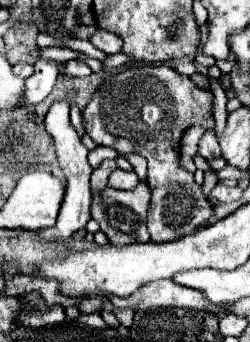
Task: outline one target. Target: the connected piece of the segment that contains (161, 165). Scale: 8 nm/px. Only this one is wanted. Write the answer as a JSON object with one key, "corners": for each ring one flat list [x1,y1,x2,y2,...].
{"corners":[[131,66,123,72,103,80,103,84,93,94,93,100,83,110,83,126,85,132,97,142,99,146,115,148,117,152,137,152,147,158,149,162,149,176,147,184,151,186,151,206,149,206,149,234,153,242,173,242,185,234,197,232,207,220,213,216,213,204,203,194,201,186,195,184,193,174,185,172,179,164,179,142,187,128,203,126,213,128,213,94,211,90,197,88,189,76,177,74,169,66]]}

